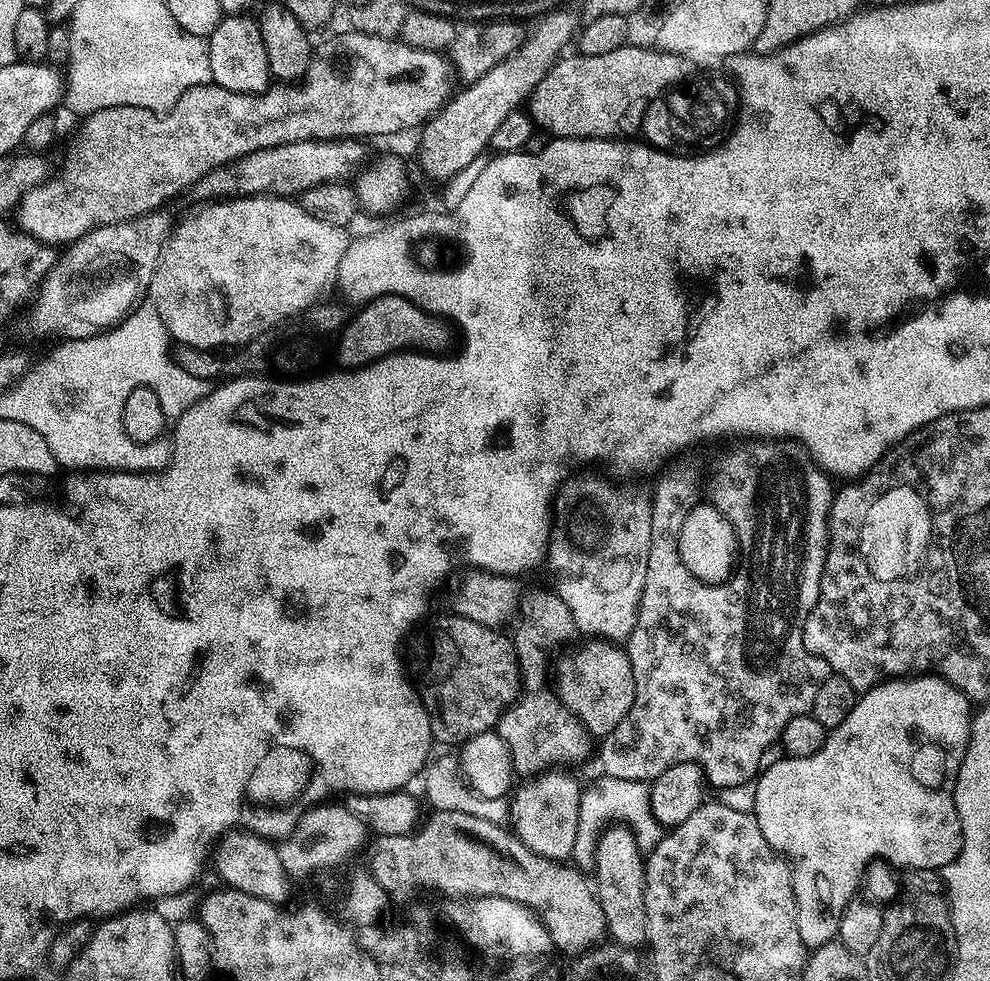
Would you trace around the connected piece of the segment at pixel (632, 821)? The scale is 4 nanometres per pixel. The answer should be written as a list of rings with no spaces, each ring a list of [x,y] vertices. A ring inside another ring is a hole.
[[[601,775],[592,785],[585,787],[580,794],[580,812],[576,841],[572,850],[575,863],[580,866],[591,865],[596,854],[596,841],[606,826],[615,822],[632,833],[636,845],[641,850],[651,850],[659,842],[662,826],[654,818],[650,806],[649,785],[643,780],[627,780]]]

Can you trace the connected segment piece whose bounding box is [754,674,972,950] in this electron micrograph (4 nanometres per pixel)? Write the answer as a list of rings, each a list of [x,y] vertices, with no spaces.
[[[914,676],[911,678],[893,678],[884,681],[883,684],[870,688],[868,691],[857,699],[854,710],[850,710],[850,714],[846,714],[846,718],[842,721],[842,726],[831,729],[829,736],[826,738],[826,742],[822,746],[822,750],[818,750],[818,754],[810,754],[810,758],[794,758],[789,756],[778,762],[774,762],[774,766],[763,769],[759,773],[758,779],[755,781],[756,786],[756,807],[754,809],[754,815],[758,826],[762,830],[762,834],[766,838],[766,842],[770,842],[770,846],[776,852],[779,852],[781,856],[785,857],[789,864],[792,865],[792,885],[794,886],[794,898],[796,899],[796,921],[798,922],[798,938],[802,938],[805,949],[811,950],[822,946],[826,942],[837,939],[840,934],[840,923],[842,922],[842,914],[844,913],[844,907],[850,902],[850,898],[856,893],[857,888],[860,887],[860,877],[864,874],[864,867],[868,865],[871,860],[877,858],[887,860],[889,864],[895,866],[897,869],[903,870],[903,868],[936,868],[936,870],[942,870],[950,862],[954,862],[954,858],[958,858],[958,854],[962,850],[962,826],[958,822],[958,810],[956,809],[956,803],[954,802],[954,790],[956,789],[956,775],[960,769],[960,763],[964,760],[964,752],[968,749],[968,740],[972,737],[972,716],[970,715],[970,702],[965,698],[957,688],[952,688],[950,682],[942,680],[940,676]]]

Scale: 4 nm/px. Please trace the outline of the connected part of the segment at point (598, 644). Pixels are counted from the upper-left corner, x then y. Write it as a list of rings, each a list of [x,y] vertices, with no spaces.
[[[589,639],[568,660],[560,672],[558,691],[563,704],[584,724],[593,738],[603,738],[626,718],[630,706],[634,706],[634,670],[630,666],[627,651],[619,643]]]

